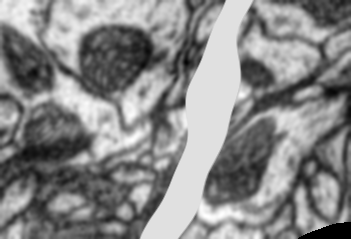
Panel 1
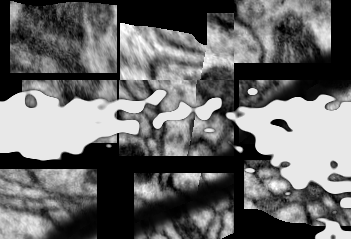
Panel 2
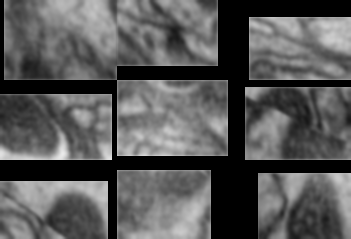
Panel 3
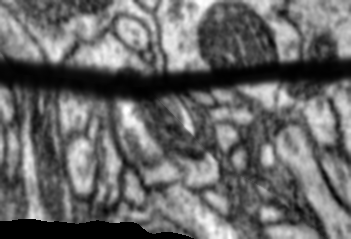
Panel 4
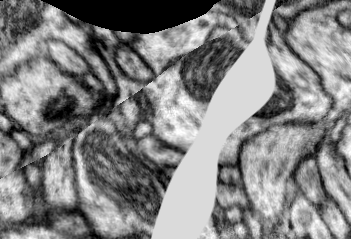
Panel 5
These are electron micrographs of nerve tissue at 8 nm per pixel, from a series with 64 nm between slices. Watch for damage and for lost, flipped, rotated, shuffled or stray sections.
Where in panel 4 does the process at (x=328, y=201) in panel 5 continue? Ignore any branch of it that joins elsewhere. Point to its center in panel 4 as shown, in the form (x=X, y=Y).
(x=339, y=174)

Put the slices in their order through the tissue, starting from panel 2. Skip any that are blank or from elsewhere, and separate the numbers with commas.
2, 3, 1, 4, 5

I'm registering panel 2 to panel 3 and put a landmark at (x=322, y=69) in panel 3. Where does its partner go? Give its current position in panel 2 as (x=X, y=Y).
(x=46, y=211)

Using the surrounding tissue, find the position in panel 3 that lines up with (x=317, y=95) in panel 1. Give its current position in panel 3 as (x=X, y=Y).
(x=313, y=71)

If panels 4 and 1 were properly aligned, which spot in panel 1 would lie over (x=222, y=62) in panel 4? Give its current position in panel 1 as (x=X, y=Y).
(x=127, y=71)

